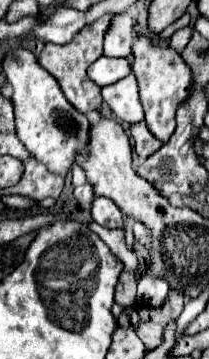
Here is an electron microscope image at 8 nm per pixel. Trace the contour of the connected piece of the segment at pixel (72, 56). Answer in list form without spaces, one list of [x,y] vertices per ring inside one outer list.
[[[103,16],[97,20],[97,24],[89,24],[87,28],[83,28],[75,40],[71,44],[65,44],[65,46],[59,46],[59,44],[45,44],[41,56],[39,56],[39,64],[57,78],[65,98],[79,110],[79,112],[93,112],[93,110],[99,110],[103,101],[101,96],[100,87],[95,84],[89,76],[87,76],[87,68],[89,64],[93,64],[99,56],[101,56],[101,50],[103,50],[103,34],[107,30],[107,24],[109,24],[111,16]]]

